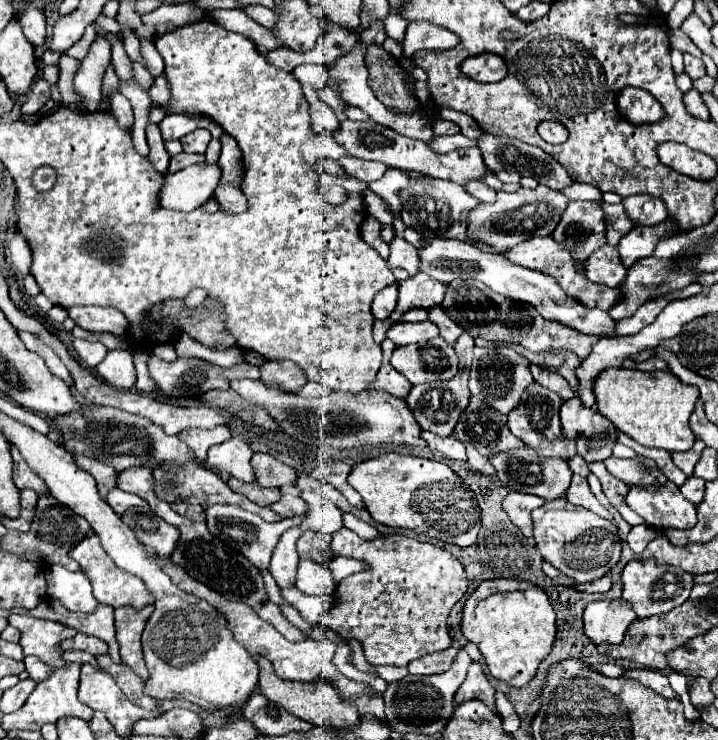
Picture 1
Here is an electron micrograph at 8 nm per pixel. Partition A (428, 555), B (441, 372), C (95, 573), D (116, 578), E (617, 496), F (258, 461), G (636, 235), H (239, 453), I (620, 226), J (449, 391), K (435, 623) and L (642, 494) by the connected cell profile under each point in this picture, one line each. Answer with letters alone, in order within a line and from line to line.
A K
B
C D
E
F
G
H
I
J
L

